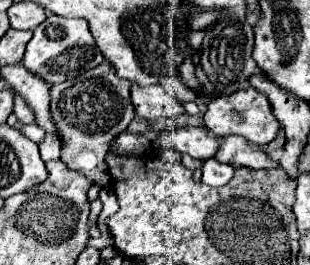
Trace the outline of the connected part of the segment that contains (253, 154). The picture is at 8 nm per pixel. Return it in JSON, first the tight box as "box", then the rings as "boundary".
{"box":[215,135,279,169],"boundary":[[[231,135],[225,137],[219,153],[215,157],[221,163],[229,163],[231,167],[249,167],[249,169],[273,169],[279,167],[277,161],[273,161],[263,149],[253,147],[247,139]]]}

